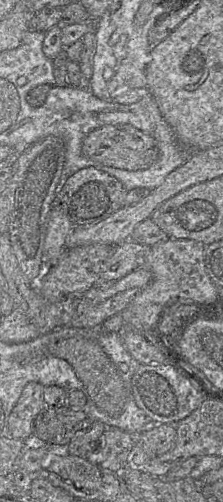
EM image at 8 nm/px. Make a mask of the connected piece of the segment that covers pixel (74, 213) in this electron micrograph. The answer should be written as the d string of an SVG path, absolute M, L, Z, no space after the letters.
M86 167L67 179L58 195L58 201L73 227L92 225L121 209L127 192L122 183L113 176L93 167Z

